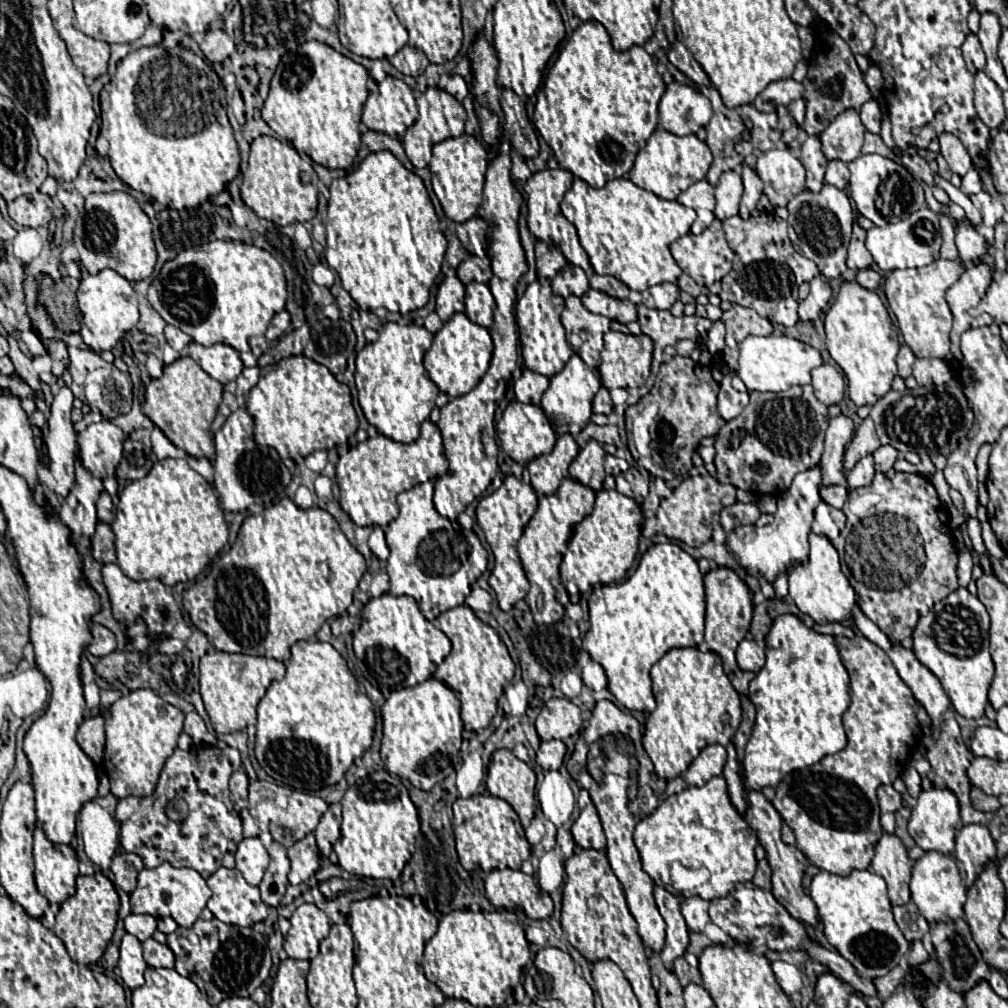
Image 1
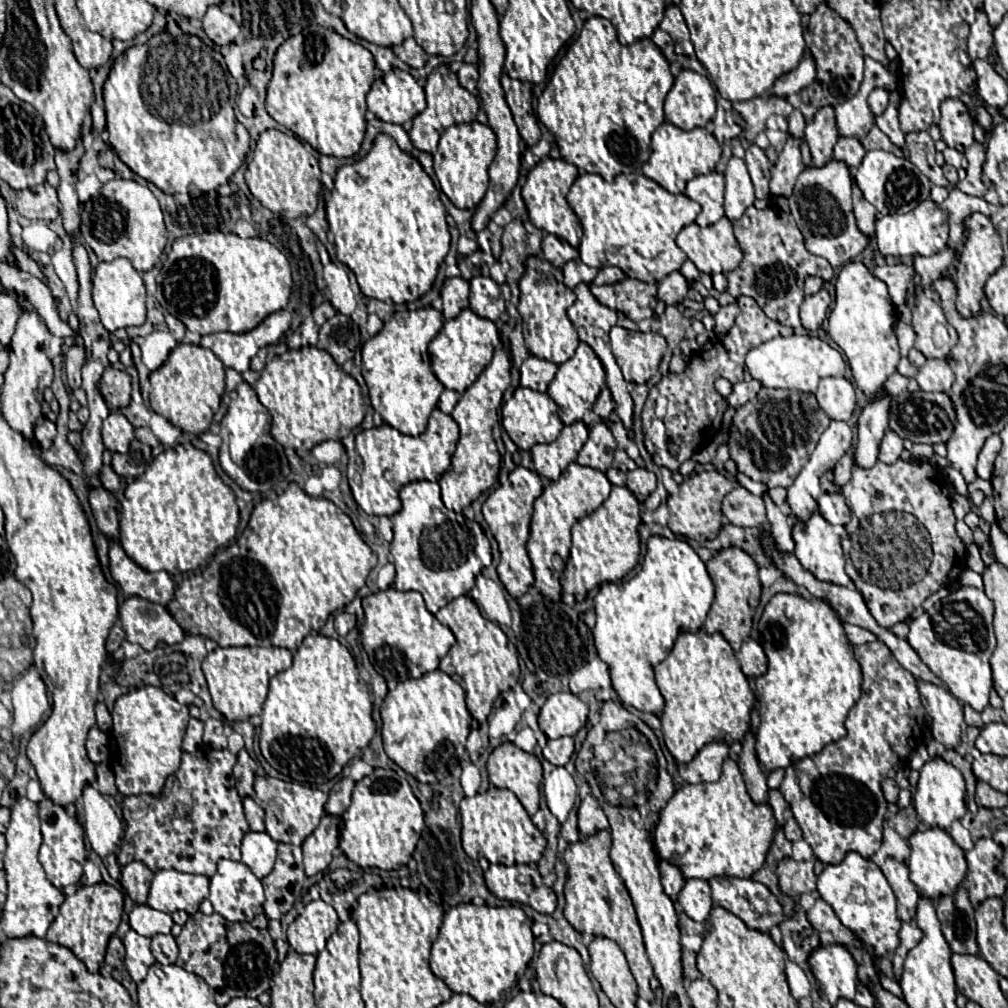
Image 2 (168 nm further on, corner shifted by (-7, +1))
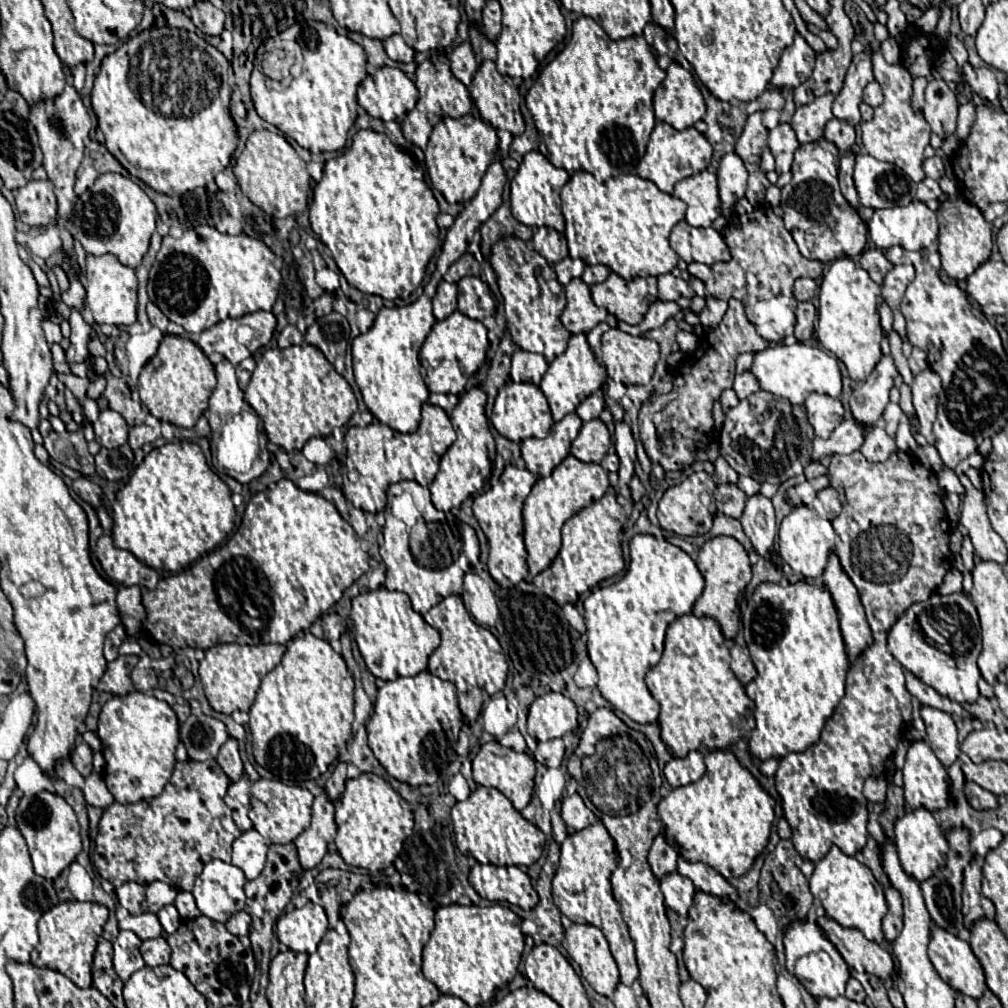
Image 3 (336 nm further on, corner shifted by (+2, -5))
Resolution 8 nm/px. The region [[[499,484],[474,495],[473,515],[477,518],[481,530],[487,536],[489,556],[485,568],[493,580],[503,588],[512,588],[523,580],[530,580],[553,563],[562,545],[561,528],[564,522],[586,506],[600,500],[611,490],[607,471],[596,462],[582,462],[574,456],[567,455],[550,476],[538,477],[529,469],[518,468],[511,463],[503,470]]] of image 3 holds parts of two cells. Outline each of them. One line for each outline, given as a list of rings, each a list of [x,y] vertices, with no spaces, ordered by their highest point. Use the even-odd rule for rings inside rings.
[[[567,455],[550,476],[538,477],[523,503],[524,542],[527,549],[527,564],[532,577],[537,576],[553,563],[562,545],[561,528],[564,522],[586,506],[600,500],[611,490],[607,471],[596,462],[582,462]]]
[[[511,463],[503,470],[499,484],[474,495],[473,515],[477,518],[481,530],[487,536],[489,556],[485,568],[493,580],[503,588],[512,588],[523,580],[530,580],[527,564],[527,549],[524,542],[524,522],[522,518],[523,503],[531,492],[538,476],[529,469],[518,468]]]

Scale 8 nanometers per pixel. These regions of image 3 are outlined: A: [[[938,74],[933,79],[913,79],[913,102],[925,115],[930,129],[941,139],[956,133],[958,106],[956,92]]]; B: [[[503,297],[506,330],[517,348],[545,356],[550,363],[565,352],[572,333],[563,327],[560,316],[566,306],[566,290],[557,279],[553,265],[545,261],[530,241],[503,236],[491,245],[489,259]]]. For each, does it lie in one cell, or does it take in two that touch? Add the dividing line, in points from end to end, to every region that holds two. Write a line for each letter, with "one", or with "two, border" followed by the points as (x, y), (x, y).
A: two, border (930, 79), (923, 90), (921, 109)
B: one

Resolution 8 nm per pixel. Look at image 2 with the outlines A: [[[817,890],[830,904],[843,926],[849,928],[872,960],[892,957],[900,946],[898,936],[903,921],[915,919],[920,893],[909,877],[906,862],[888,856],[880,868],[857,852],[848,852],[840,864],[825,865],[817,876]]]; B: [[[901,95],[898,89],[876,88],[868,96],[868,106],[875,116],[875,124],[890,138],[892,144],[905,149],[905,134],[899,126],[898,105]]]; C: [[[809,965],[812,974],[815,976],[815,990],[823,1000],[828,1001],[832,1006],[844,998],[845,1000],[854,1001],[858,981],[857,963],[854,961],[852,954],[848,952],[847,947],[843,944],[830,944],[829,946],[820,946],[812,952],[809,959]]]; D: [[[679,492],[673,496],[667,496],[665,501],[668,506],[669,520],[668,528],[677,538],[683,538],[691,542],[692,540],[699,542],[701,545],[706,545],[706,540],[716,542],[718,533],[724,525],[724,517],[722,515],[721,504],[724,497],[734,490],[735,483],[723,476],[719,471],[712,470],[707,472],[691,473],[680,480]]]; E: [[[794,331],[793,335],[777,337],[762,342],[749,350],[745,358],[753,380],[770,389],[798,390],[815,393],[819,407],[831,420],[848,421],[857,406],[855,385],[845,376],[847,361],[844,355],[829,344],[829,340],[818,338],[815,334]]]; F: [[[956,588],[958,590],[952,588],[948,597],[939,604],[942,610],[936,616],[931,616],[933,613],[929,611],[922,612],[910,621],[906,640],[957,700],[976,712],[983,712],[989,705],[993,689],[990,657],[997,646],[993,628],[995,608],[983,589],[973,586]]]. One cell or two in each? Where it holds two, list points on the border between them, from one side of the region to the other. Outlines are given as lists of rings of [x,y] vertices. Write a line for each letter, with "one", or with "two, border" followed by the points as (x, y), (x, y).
A: two, border (881, 868), (881, 872), (895, 896), (896, 915), (902, 921)
B: two, border (889, 90), (887, 106), (881, 114), (875, 117)
C: one
D: one
E: two, border (843, 377), (823, 377), (818, 382), (815, 392)
F: one

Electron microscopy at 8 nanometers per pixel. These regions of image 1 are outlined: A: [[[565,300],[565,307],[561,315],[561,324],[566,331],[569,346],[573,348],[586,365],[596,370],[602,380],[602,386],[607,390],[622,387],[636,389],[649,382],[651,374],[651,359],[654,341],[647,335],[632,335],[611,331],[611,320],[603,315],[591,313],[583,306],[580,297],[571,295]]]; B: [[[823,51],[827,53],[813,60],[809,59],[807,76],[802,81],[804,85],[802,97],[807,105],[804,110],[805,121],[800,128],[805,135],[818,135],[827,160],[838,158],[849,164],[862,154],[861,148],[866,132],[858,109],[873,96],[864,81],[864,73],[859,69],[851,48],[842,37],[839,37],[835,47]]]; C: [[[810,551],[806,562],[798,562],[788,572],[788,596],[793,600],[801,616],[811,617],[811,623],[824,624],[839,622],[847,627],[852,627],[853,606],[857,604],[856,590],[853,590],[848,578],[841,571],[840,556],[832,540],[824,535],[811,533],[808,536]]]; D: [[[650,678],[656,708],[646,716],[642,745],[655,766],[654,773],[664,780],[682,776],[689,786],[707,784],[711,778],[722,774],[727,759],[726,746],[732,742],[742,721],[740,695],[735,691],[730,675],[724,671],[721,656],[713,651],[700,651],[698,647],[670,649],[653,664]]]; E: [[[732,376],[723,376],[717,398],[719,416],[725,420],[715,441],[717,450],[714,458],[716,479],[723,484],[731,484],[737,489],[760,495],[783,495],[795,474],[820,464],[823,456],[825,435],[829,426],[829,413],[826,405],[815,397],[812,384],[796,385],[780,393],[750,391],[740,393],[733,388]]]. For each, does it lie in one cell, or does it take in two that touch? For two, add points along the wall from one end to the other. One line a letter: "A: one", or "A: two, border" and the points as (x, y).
A: two, border (609, 329), (603, 335), (603, 347), (599, 353), (601, 364), (597, 370)
B: two, border (857, 110), (852, 107), (845, 108), (819, 135)
C: one
D: two, border (725, 747), (717, 742), (707, 744), (692, 760), (682, 775)
E: two, border (749, 393), (748, 402), (738, 415), (725, 422)

